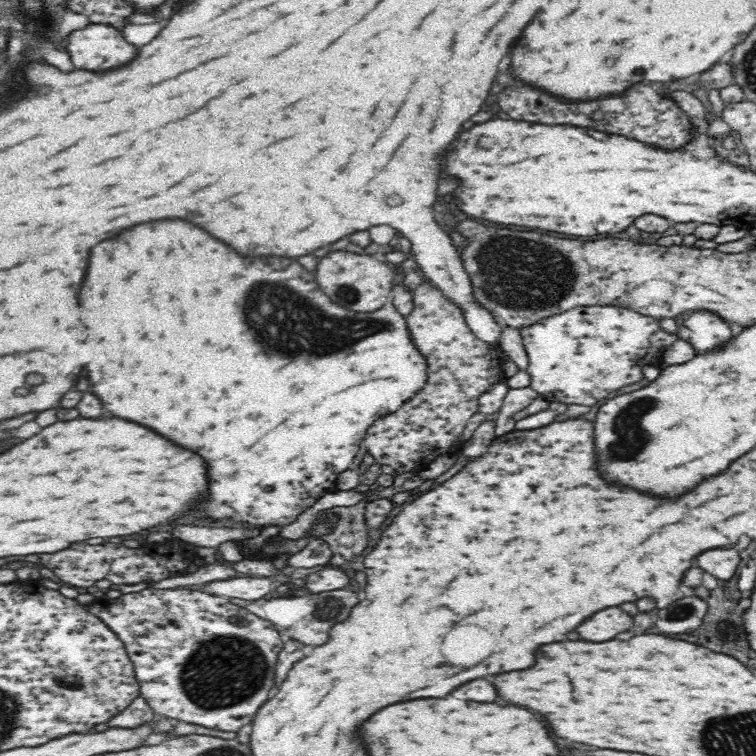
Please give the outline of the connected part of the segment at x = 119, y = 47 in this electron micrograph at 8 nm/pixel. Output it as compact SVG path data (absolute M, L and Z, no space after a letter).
M88 24L70 32L68 52L76 68L102 72L130 62L136 56L136 48L120 36L114 26Z

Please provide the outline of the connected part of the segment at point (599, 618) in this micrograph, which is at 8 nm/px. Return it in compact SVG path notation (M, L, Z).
M606 608L590 616L584 624L580 624L578 634L590 642L606 642L616 638L616 634L630 630L630 626L632 626L632 618L624 610Z

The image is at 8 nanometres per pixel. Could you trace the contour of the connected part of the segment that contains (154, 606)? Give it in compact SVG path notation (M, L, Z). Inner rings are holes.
M186 586L176 589L144 589L142 592L122 594L116 599L100 598L97 602L100 604L89 604L87 609L98 618L101 618L112 632L118 635L118 638L124 642L127 653L133 662L135 668L135 677L139 682L140 696L147 700L155 714L167 718L176 718L185 723L204 726L206 728L222 731L224 734L235 734L240 728L248 727L254 720L262 704L274 693L275 682L275 664L277 663L280 651L284 646L284 637L276 630L272 623L252 614L244 607L232 604L229 598L224 596L212 595L204 590L190 590Z

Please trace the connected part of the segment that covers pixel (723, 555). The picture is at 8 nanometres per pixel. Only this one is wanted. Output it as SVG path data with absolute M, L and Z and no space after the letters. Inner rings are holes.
M716 548L700 554L696 558L696 566L706 570L708 574L720 578L720 580L730 580L736 574L740 556L738 550L734 548Z

